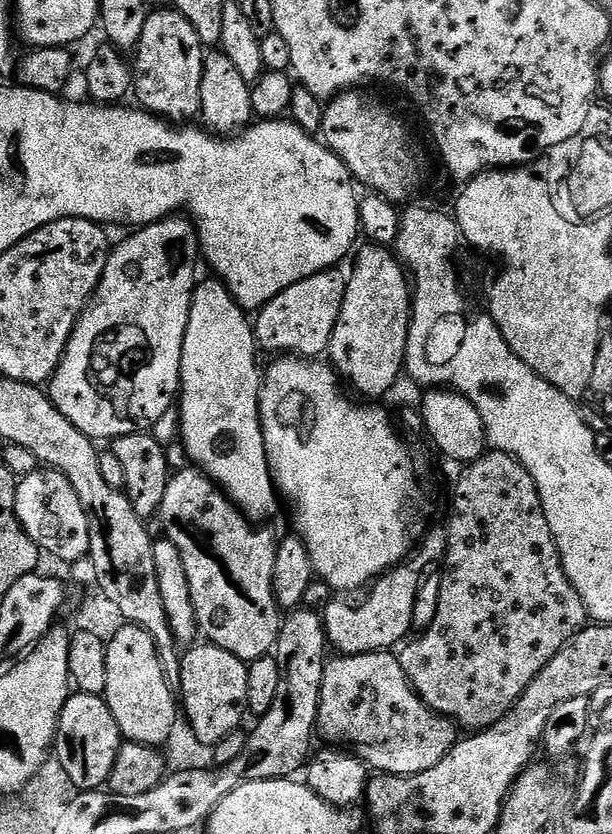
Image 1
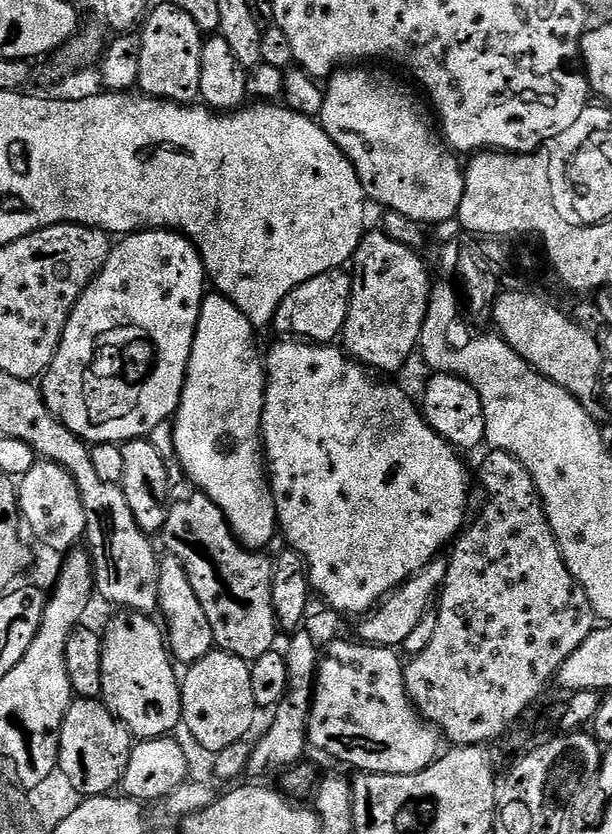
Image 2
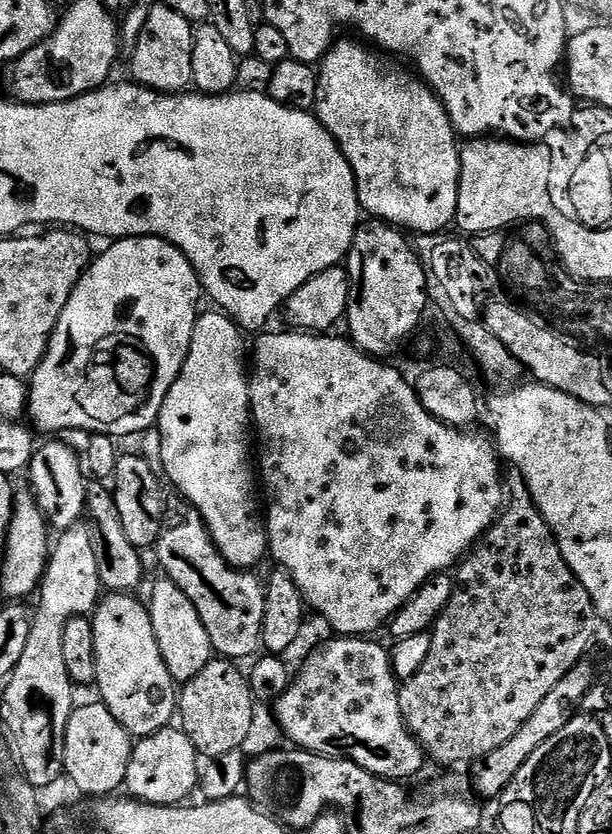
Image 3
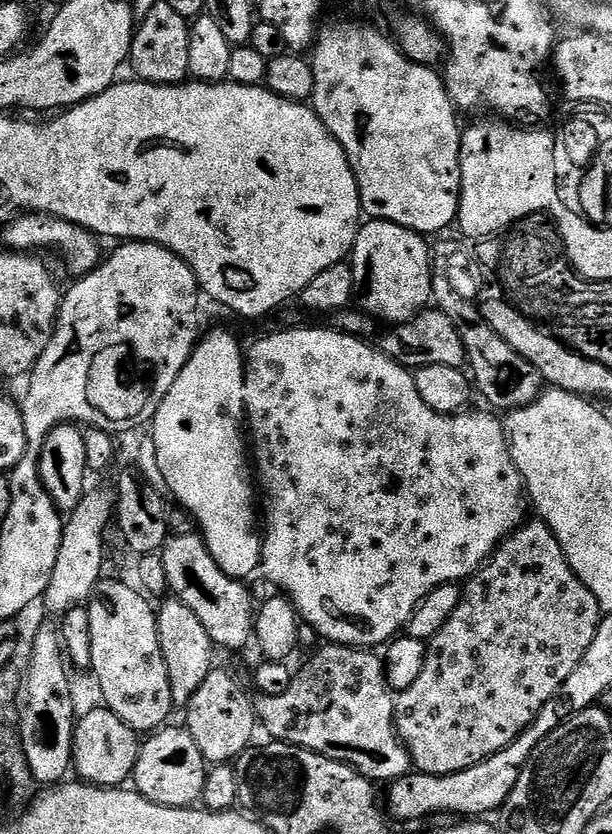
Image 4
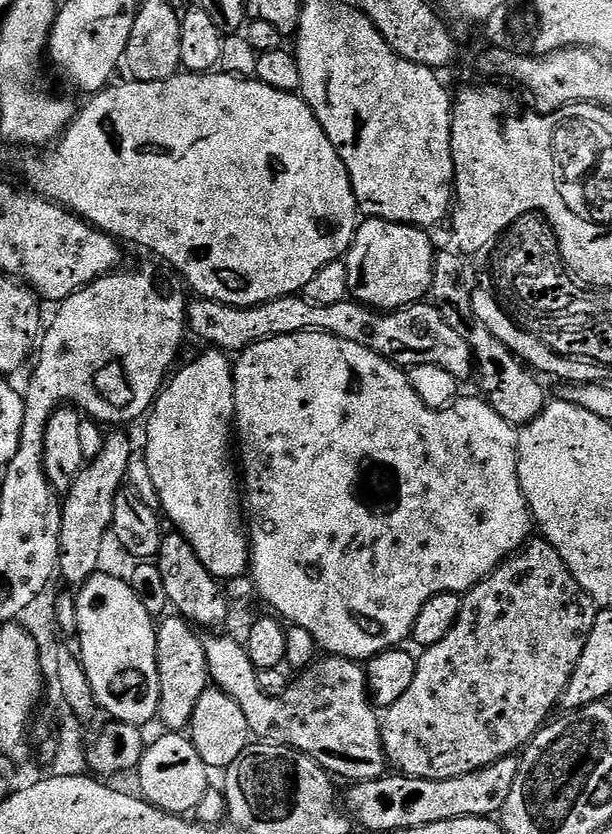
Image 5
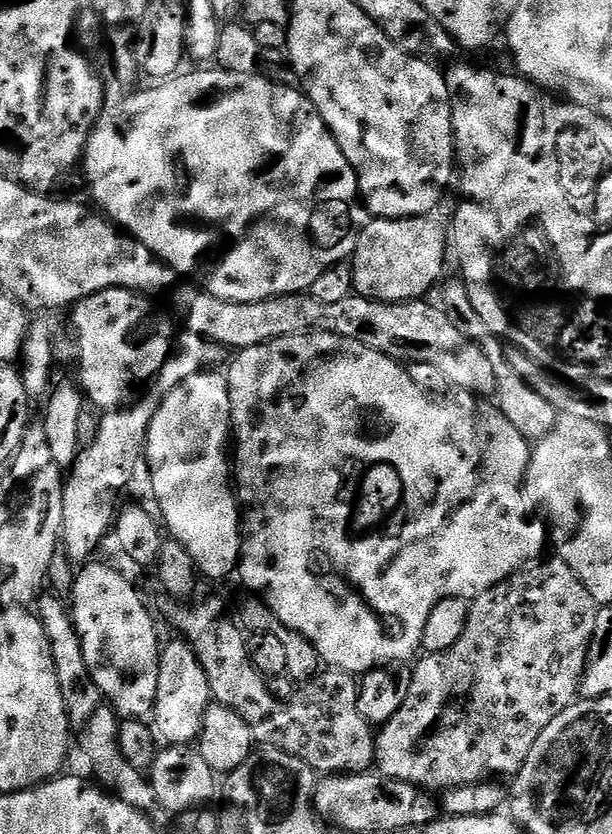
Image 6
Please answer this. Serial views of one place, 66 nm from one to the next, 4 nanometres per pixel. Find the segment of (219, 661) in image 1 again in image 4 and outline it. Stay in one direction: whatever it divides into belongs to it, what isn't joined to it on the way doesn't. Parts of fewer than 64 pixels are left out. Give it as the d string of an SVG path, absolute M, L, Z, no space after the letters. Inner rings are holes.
M219 670L208 672L206 682L202 682L198 690L194 690L194 698L190 698L190 702L186 705L186 712L188 712L187 730L194 738L198 750L202 750L205 761L212 766L235 761L242 753L248 751L253 743L252 735L258 732L256 705L253 697L251 695L248 697L244 693L243 686L228 672L219 672Z

